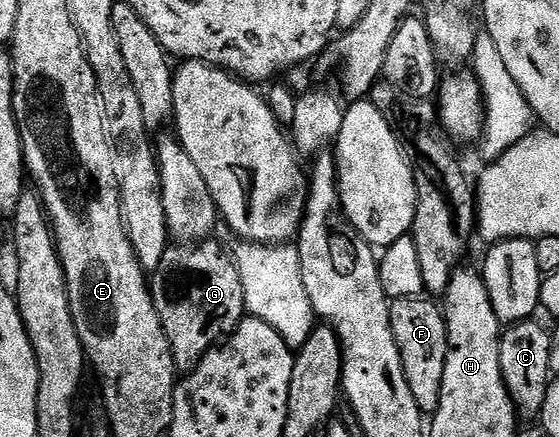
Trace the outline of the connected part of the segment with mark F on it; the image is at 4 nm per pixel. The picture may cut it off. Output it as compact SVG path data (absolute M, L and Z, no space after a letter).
M409 297L391 304L392 335L396 335L396 347L400 347L400 359L404 363L404 375L412 387L412 395L423 411L437 409L444 383L446 362L446 318L443 310L422 297Z

